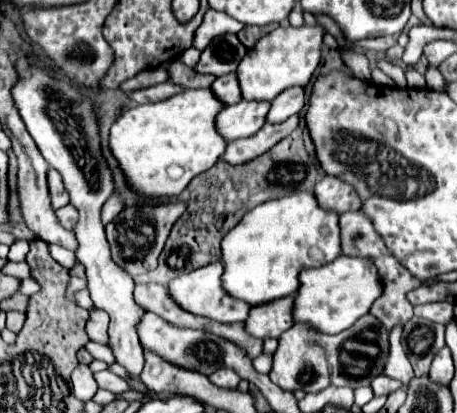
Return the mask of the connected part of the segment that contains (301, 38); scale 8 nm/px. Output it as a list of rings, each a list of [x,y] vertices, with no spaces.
[[[321,25],[277,27],[271,33],[263,35],[257,41],[257,45],[247,51],[247,55],[237,67],[243,99],[255,99],[255,101],[269,99],[271,101],[283,89],[289,89],[293,85],[307,85],[321,61],[323,37],[325,37],[325,27]]]

